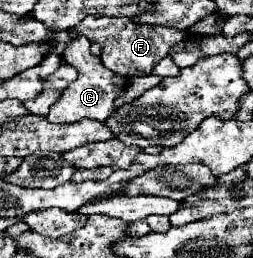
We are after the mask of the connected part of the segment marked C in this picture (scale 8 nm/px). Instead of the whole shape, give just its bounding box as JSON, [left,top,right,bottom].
[47,36,127,124]

